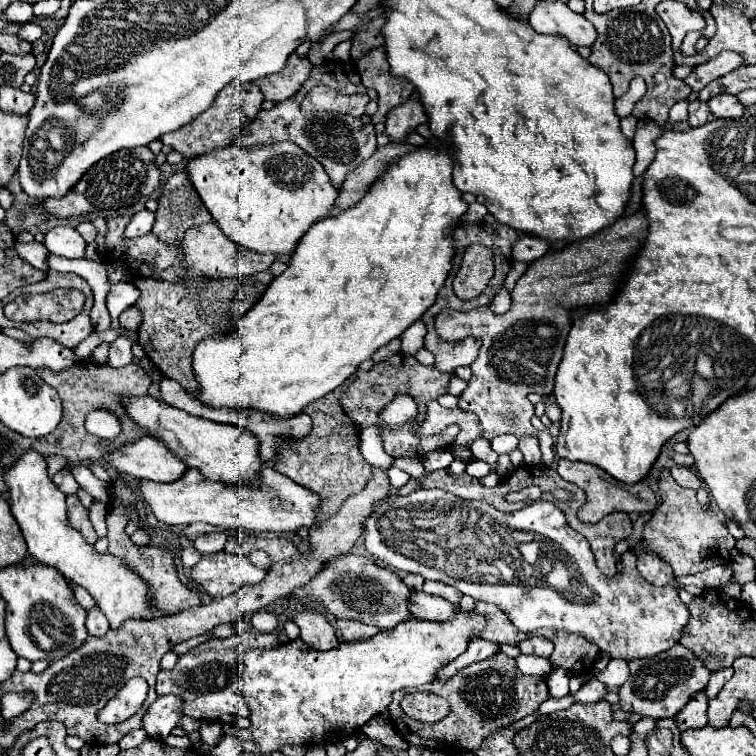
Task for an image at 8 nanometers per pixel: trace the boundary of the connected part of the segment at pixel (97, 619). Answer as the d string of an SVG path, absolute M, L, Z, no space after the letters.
M92 607L90 611L86 611L86 629L90 635L96 635L96 637L106 635L106 631L110 629L106 615L98 607Z

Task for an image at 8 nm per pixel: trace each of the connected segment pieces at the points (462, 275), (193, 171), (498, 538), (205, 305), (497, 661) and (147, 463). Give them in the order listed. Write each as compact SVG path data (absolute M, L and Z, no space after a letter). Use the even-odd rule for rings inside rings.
M470 245L454 279L454 293L462 301L478 297L494 275L494 253L486 245Z
M290 141L214 149L190 159L186 173L220 229L256 253L292 253L300 237L318 219L330 215L338 197L324 167Z
M416 489L410 495L390 495L382 507L376 507L374 513L366 519L364 539L366 549L386 565L396 571L418 573L424 579L448 583L456 587L460 593L474 597L476 601L486 601L498 605L510 621L524 633L536 631L542 627L552 629L566 629L570 633L584 635L590 643L596 643L602 651L608 651L614 659L640 659L640 657L654 657L670 647L674 647L682 637L682 627L686 625L690 611L680 601L678 589L674 587L656 587L640 577L636 569L636 555L628 549L622 557L622 575L606 577L594 563L592 551L588 541L576 533L568 523L564 513L550 501L538 501L526 505L514 513L502 513L496 507L484 501L464 501L454 493L442 489ZM538 541L542 551L556 551L562 543L562 553L572 557L572 563L578 567L578 579L570 579L568 595L560 595L556 589L548 585L538 585L526 581L526 569L522 553L518 551L520 543Z
M270 271L254 273L240 279L178 279L174 283L162 279L134 279L134 285L142 291L136 307L142 313L138 327L138 343L144 347L148 359L162 371L164 377L174 379L186 391L198 391L198 381L192 369L192 351L202 341L216 333L234 331L234 323L242 319L264 295L272 283Z
M496 653L488 657L486 661L472 663L470 667L458 671L458 675L450 679L450 683L432 681L430 685L419 685L411 689L396 691L392 695L392 703L388 705L388 713L390 713L390 721L394 723L394 727L402 733L402 737L410 745L438 749L442 753L464 753L464 751L476 749L484 737L504 727L506 723L514 723L514 721L524 719L526 715L532 715L540 707L540 703L544 703L548 697L550 693L548 693L544 677L522 675L514 659L506 657L504 653ZM414 692L432 692L444 697L450 703L450 715L444 721L438 721L432 725L410 719L400 709L400 701L404 695Z
M142 437L110 453L106 461L120 473L160 483L178 481L186 473L186 463L178 459L160 439Z

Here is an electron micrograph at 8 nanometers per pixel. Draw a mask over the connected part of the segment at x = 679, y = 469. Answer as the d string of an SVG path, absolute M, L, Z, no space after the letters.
M676 465L670 469L670 475L678 481L678 485L682 487L688 487L688 489L698 489L700 487L700 479L696 477L694 471L690 471L688 467L682 467L682 465Z

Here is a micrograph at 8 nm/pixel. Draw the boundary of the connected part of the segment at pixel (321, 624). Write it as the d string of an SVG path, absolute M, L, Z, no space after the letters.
M314 609L296 611L294 623L300 627L300 637L310 647L328 651L328 649L334 649L338 645L334 627L330 625L330 621L328 621L328 617L324 613L314 611Z

